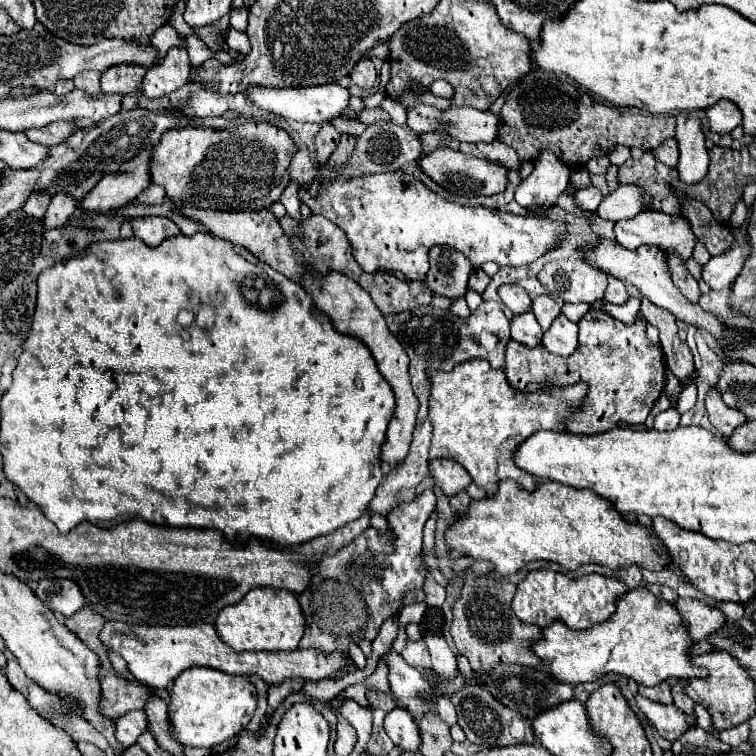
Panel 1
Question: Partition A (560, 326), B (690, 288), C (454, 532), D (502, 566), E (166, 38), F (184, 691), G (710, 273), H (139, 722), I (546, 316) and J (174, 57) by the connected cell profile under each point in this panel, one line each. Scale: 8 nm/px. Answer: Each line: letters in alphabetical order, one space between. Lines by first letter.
A
B
C D
E
F
G
H
I
J

